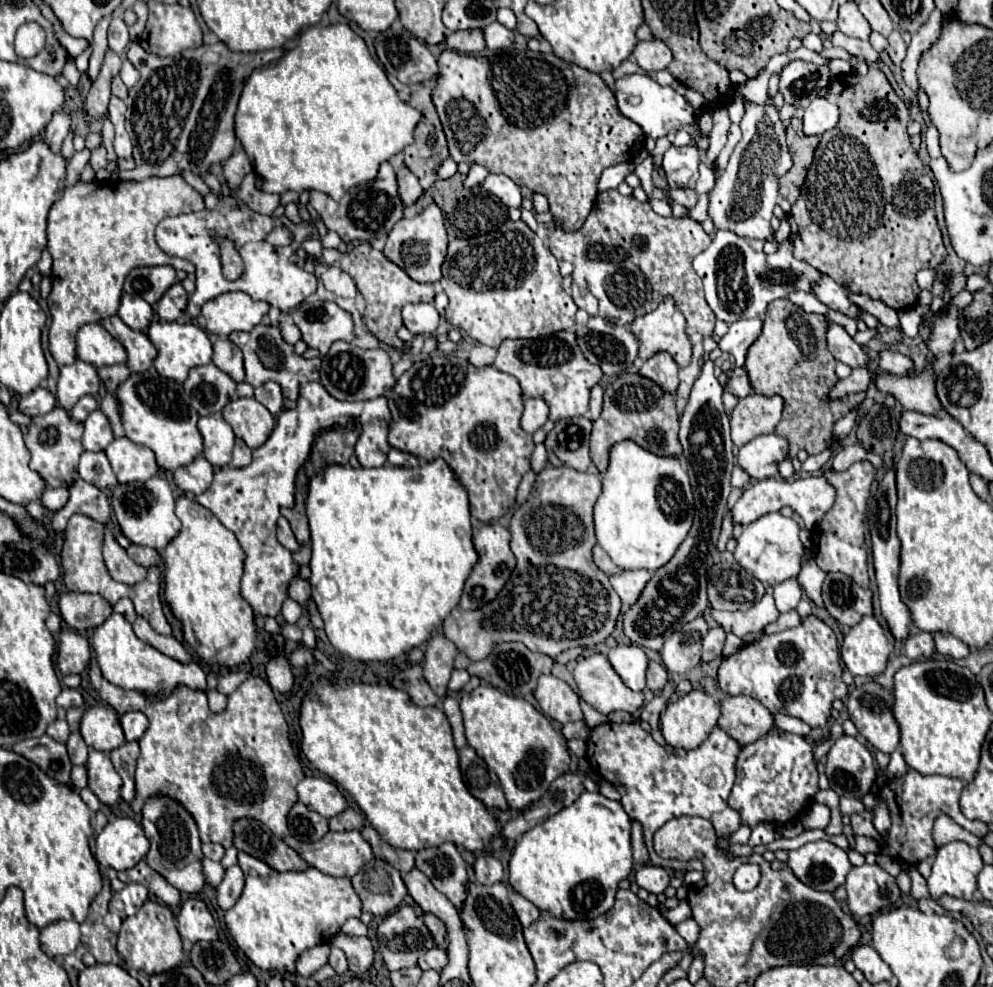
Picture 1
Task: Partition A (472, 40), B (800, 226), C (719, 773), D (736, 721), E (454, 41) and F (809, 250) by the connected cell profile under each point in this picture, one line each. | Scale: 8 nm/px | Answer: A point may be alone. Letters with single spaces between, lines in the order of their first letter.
A E
B F
C
D

